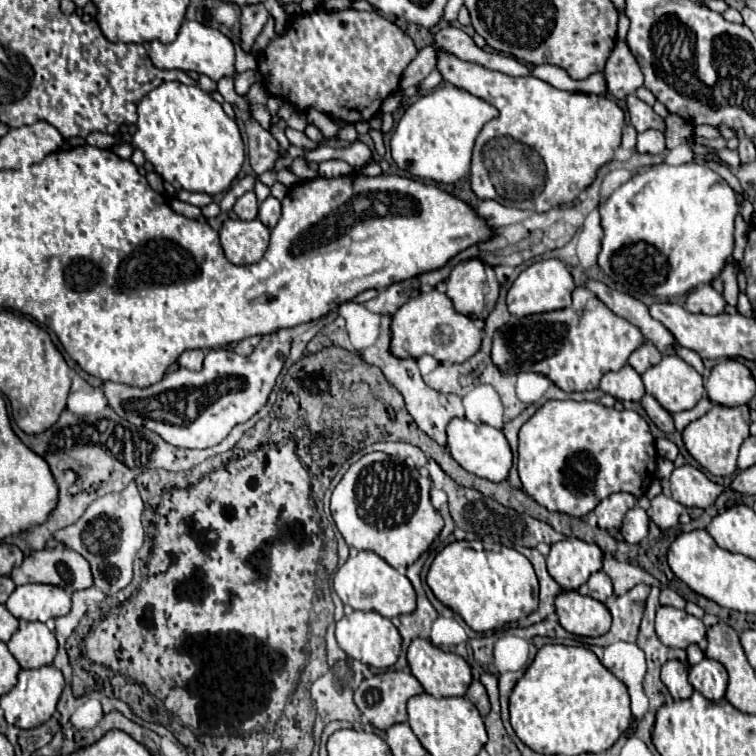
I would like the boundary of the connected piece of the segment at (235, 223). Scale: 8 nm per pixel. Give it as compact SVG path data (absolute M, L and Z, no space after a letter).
M228 218L220 228L220 242L224 254L234 264L254 264L262 258L270 242L270 230L256 220Z

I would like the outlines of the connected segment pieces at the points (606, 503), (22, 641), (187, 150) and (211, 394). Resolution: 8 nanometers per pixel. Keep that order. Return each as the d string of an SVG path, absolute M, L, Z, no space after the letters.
M616 492L610 498L604 498L596 508L600 528L620 528L624 514L636 506L636 498L630 492Z
M20 620L20 628L12 634L8 650L22 668L40 668L52 664L58 644L54 632L42 622Z
M164 82L142 98L132 140L176 190L220 194L230 188L244 162L244 144L236 122L208 92L180 82Z
M266 334L248 356L218 348L208 352L200 372L178 368L148 388L104 382L102 392L108 406L120 418L126 418L134 426L146 426L164 442L182 448L210 448L222 442L236 424L246 422L266 404L288 350L288 342L280 342L276 334Z

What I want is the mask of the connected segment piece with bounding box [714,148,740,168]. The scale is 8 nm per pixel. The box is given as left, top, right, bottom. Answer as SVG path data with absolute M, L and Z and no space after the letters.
M724 148L724 150L714 152L714 154L716 154L716 156L720 156L720 160L722 160L722 162L726 162L728 166L732 166L732 168L738 168L738 166L740 166L738 152L736 152L736 150L728 150L728 148Z

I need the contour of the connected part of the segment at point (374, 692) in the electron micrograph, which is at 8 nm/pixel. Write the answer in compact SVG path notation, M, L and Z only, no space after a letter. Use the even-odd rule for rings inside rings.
M388 670L382 674L376 674L372 678L362 680L358 690L354 692L354 704L366 716L366 720L380 730L388 730L392 724L406 722L406 702L408 698L422 694L422 684L408 672L408 670Z

